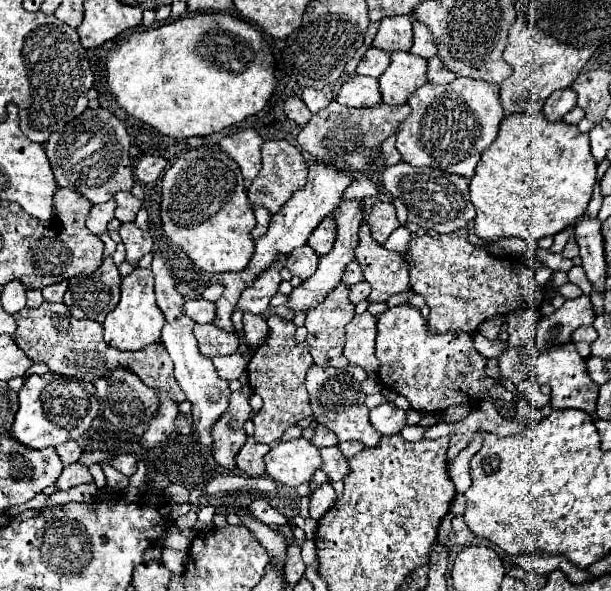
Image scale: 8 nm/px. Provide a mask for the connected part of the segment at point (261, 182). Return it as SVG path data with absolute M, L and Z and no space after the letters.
M267 140L267 142L263 142L261 158L263 158L263 162L261 162L263 166L261 166L259 174L255 176L255 180L251 182L251 186L247 190L247 198L253 206L263 206L271 214L275 214L293 196L295 190L301 190L305 186L307 164L305 164L303 154L293 144L289 144L287 140Z

